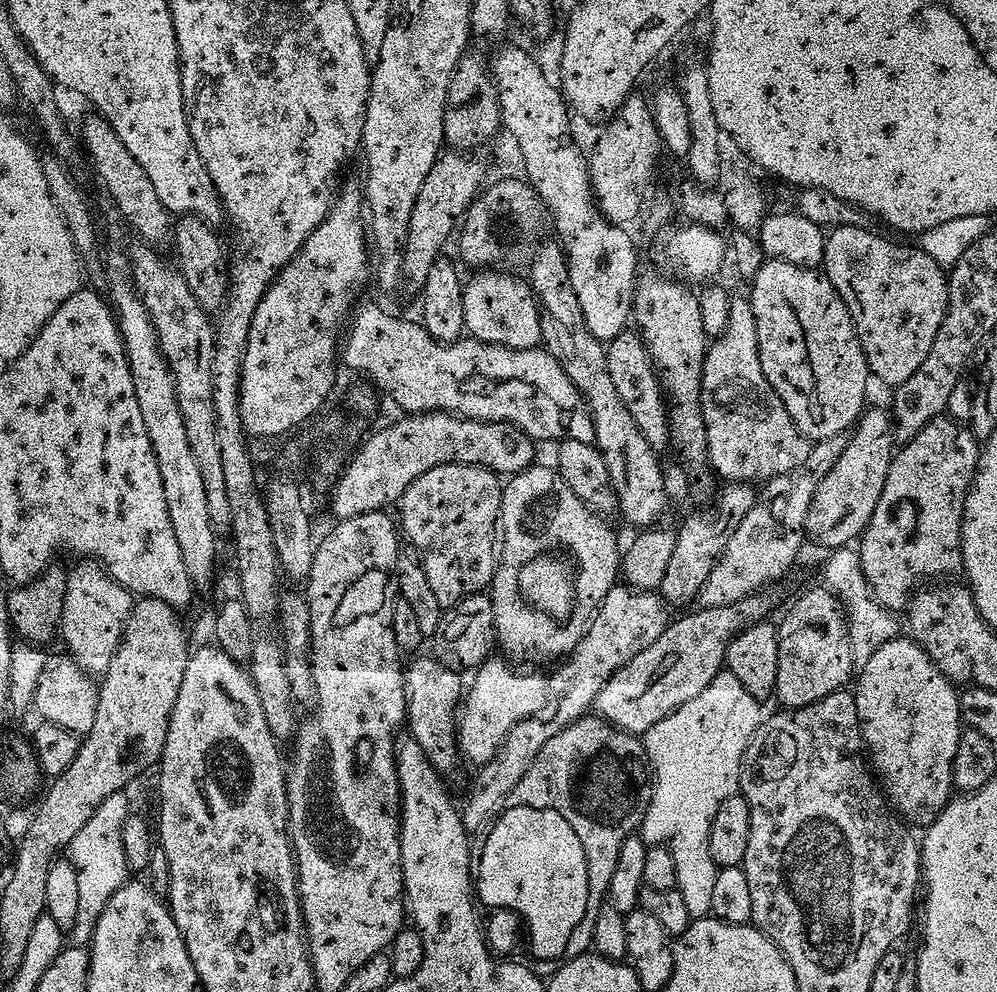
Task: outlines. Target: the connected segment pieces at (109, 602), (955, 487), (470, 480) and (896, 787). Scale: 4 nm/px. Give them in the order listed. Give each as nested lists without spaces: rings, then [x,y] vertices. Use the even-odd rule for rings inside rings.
[[[84,558],[75,569],[69,571],[66,582],[66,598],[62,602],[62,618],[60,619],[59,635],[64,636],[68,643],[67,651],[73,660],[89,674],[103,674],[110,666],[114,658],[115,650],[120,644],[120,638],[124,632],[124,625],[128,620],[134,603],[133,593],[119,584],[107,570],[95,559]]]
[[[947,414],[926,422],[926,426],[910,438],[910,442],[899,445],[886,474],[886,486],[882,486],[882,498],[878,498],[878,506],[874,506],[874,514],[858,540],[860,568],[865,575],[865,583],[884,608],[907,609],[912,593],[925,582],[935,581],[932,580],[935,576],[955,577],[952,575],[963,569],[962,514],[966,494],[976,476],[980,450],[981,445],[971,427]]]
[[[443,464],[414,478],[414,482],[410,482],[398,501],[399,527],[403,535],[404,532],[408,535],[407,543],[413,544],[424,557],[426,578],[430,578],[430,590],[434,590],[434,598],[438,598],[441,609],[453,608],[459,600],[483,593],[496,576],[501,491],[501,477],[489,468],[469,464]]]
[[[895,638],[878,646],[871,655],[870,662],[859,669],[855,684],[854,695],[860,719],[860,733],[864,735],[864,746],[870,757],[871,767],[882,785],[885,797],[909,825],[931,824],[947,806],[954,792],[952,767],[962,733],[957,689],[911,638]]]

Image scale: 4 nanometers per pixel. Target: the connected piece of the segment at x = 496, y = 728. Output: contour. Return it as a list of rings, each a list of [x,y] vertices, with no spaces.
[[[489,658],[475,669],[476,676],[466,688],[462,707],[458,712],[458,747],[463,759],[473,760],[476,766],[483,766],[493,760],[500,744],[518,722],[530,718],[548,697],[548,676],[536,672],[523,672],[523,667],[507,659]]]

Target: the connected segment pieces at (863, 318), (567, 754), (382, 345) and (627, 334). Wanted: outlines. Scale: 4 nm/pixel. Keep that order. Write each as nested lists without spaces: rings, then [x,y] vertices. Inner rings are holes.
[[[842,226],[841,228],[831,229],[824,237],[824,262],[822,271],[828,277],[828,281],[834,286],[834,290],[838,290],[838,294],[842,298],[842,302],[846,302],[846,306],[852,315],[852,321],[856,327],[856,337],[862,346],[862,354],[868,363],[868,371],[873,377],[876,376],[884,384],[895,386],[906,382],[906,378],[910,378],[910,374],[914,374],[914,370],[918,370],[918,366],[922,366],[926,354],[930,354],[930,346],[934,346],[934,336],[938,334],[938,326],[942,326],[942,318],[946,314],[946,306],[948,305],[948,278],[945,269],[938,266],[938,262],[934,262],[934,258],[930,258],[930,254],[920,251],[919,247],[908,244],[895,244],[892,240],[887,240],[884,236],[872,232],[871,227],[859,228],[858,226]]]
[[[595,714],[581,716],[566,726],[566,730],[554,734],[554,738],[550,738],[550,742],[538,750],[538,758],[534,758],[534,762],[530,762],[530,770],[522,774],[522,782],[510,790],[509,805],[560,816],[580,844],[582,862],[587,867],[586,876],[589,878],[589,900],[584,920],[578,922],[570,934],[567,953],[571,957],[583,956],[592,948],[594,918],[608,895],[610,874],[614,874],[618,850],[622,850],[622,842],[626,842],[626,838],[643,824],[651,801],[652,780],[643,739],[615,728]],[[536,804],[552,806],[548,808]],[[554,806],[588,806],[588,834],[582,834],[582,841],[580,828],[576,828],[576,824],[572,824],[572,820],[568,820],[568,816]],[[592,814],[600,818],[594,820]]]
[[[363,304],[355,309],[342,340],[343,367],[345,364],[346,367],[361,372],[385,388],[389,398],[401,408],[401,413],[454,412],[469,420],[510,422],[536,442],[555,441],[556,420],[568,420],[567,439],[587,444],[595,441],[592,413],[588,411],[572,379],[543,347],[507,348],[471,338],[444,343],[435,340],[423,324],[416,320],[414,322],[403,320],[400,316],[391,316],[386,309],[379,308],[376,304]]]
[[[635,330],[620,332],[613,340],[607,341],[606,347],[610,379],[614,382],[614,390],[618,390],[618,398],[622,398],[634,422],[638,422],[638,430],[646,434],[646,442],[650,442],[650,446],[657,450],[663,450],[664,447],[667,449],[670,444],[668,405],[656,365],[652,363],[640,333]]]

